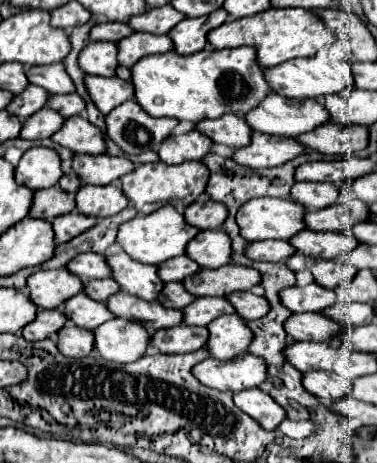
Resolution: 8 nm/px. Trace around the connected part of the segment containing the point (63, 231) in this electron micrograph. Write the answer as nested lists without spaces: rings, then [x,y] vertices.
[[[70,212],[70,214],[64,214],[64,216],[56,216],[52,220],[54,240],[56,240],[56,244],[68,242],[72,236],[82,234],[84,230],[92,228],[94,224],[96,224],[96,218],[82,216],[82,214],[76,214],[76,212]]]

